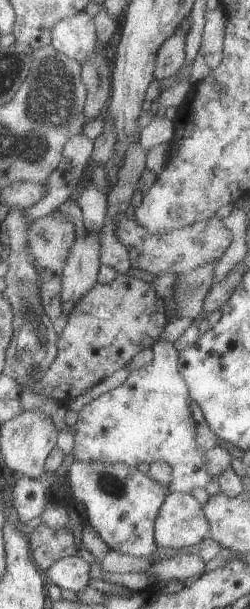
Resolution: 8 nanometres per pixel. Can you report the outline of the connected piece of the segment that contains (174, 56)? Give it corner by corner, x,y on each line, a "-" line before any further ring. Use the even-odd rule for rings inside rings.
186,16
176,32
168,37
156,52
154,77
160,81
178,74
186,57
186,36
192,27
192,18

